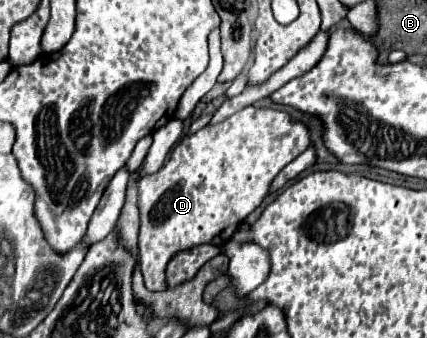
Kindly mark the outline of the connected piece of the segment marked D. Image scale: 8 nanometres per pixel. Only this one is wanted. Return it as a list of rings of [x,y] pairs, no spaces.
[[[244,107],[242,111],[230,115],[226,121],[204,127],[194,135],[184,137],[172,151],[170,159],[154,173],[138,181],[138,209],[140,209],[140,231],[138,231],[138,251],[140,267],[144,273],[144,285],[148,291],[164,291],[164,269],[170,257],[182,249],[190,249],[200,243],[224,245],[240,225],[240,221],[252,213],[266,193],[274,177],[296,159],[310,145],[310,127],[302,121],[294,121],[290,113],[278,109],[256,109]]]

